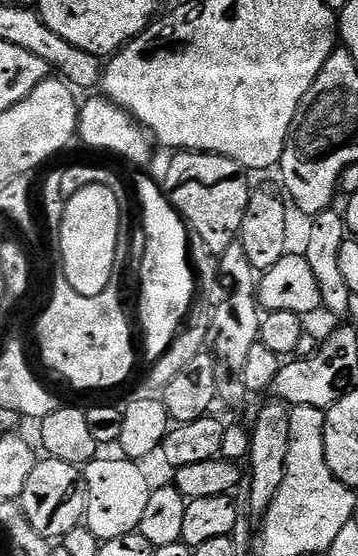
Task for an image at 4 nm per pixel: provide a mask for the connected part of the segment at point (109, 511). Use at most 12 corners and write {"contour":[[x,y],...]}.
{"contour":[[134,459],[86,464],[85,525],[137,531],[153,483]]}

